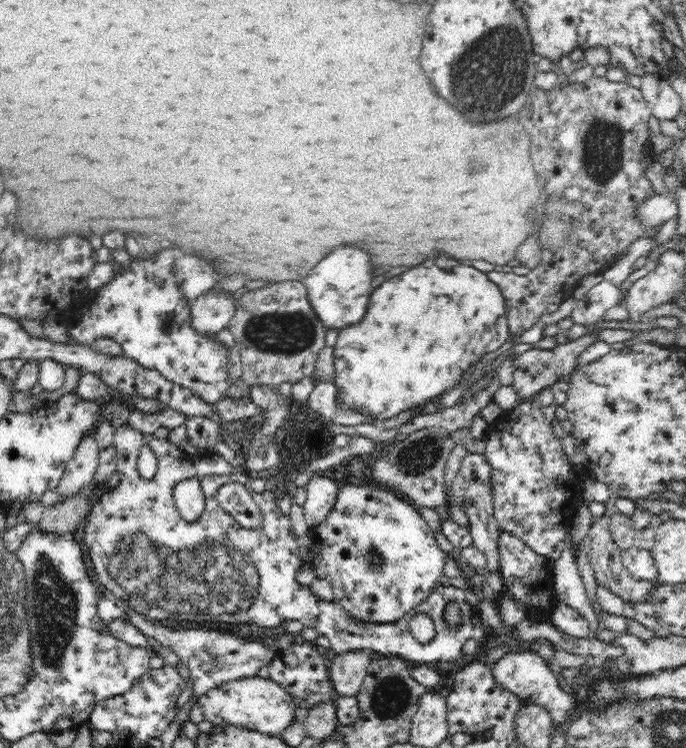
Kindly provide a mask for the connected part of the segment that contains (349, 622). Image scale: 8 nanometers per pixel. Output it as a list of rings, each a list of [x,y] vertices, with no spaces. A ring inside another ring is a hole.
[[[129,425],[122,426],[122,428],[116,429],[112,446],[116,449],[117,471],[118,473],[120,473],[122,480],[120,481],[119,485],[116,485],[111,489],[104,489],[97,493],[97,495],[92,497],[90,514],[87,520],[81,526],[81,532],[79,532],[78,535],[79,538],[81,538],[83,545],[85,546],[87,556],[91,558],[92,564],[94,565],[97,574],[97,576],[95,576],[94,579],[102,588],[102,590],[104,590],[105,593],[107,593],[108,595],[116,596],[118,600],[126,602],[128,606],[136,609],[137,612],[139,614],[142,614],[146,619],[151,620],[153,622],[158,622],[158,618],[162,618],[162,620],[166,620],[166,618],[178,618],[178,620],[186,618],[186,620],[190,620],[190,622],[216,622],[216,620],[218,620],[218,622],[226,622],[226,624],[253,624],[254,626],[262,626],[262,628],[274,628],[274,626],[277,626],[278,624],[283,624],[286,621],[296,620],[299,623],[303,624],[303,626],[308,626],[308,628],[314,628],[318,635],[325,636],[326,638],[328,638],[331,647],[338,654],[346,653],[347,651],[353,651],[356,649],[369,649],[370,652],[380,653],[384,656],[391,655],[405,660],[414,660],[416,662],[429,665],[433,665],[438,660],[458,660],[457,667],[464,664],[462,654],[460,653],[460,648],[462,648],[462,644],[464,644],[466,640],[470,640],[470,638],[475,638],[476,640],[482,642],[482,640],[484,640],[485,636],[487,635],[488,629],[481,622],[481,618],[479,617],[479,610],[474,609],[470,604],[468,604],[468,602],[466,602],[466,599],[464,598],[464,593],[461,589],[458,589],[457,587],[450,588],[450,590],[454,590],[453,599],[452,596],[448,596],[448,585],[441,585],[434,588],[432,594],[429,596],[429,601],[427,603],[424,602],[423,605],[418,604],[418,606],[414,606],[411,612],[408,612],[401,620],[398,620],[398,622],[396,623],[368,624],[366,622],[361,622],[357,621],[356,619],[353,619],[352,617],[350,617],[350,615],[348,615],[348,613],[344,611],[344,609],[338,603],[326,602],[321,598],[318,598],[318,596],[314,594],[314,591],[312,591],[312,587],[310,587],[310,585],[302,585],[300,584],[300,582],[298,582],[298,580],[296,580],[296,573],[302,570],[304,562],[298,555],[298,543],[296,543],[295,534],[293,532],[292,525],[290,524],[290,517],[286,515],[280,507],[275,505],[274,500],[276,498],[274,494],[270,492],[270,490],[266,489],[266,491],[264,491],[263,493],[255,493],[253,490],[250,490],[250,494],[253,496],[253,499],[258,504],[258,507],[260,507],[260,509],[262,510],[263,523],[262,528],[260,528],[260,530],[247,529],[243,526],[240,526],[238,522],[236,522],[236,519],[231,514],[228,514],[225,510],[222,510],[222,508],[218,506],[218,503],[213,499],[213,494],[216,492],[216,489],[221,484],[226,484],[230,482],[240,482],[248,487],[248,485],[252,482],[253,476],[249,475],[245,471],[239,470],[236,470],[235,472],[230,473],[227,476],[202,476],[202,478],[198,476],[198,483],[200,483],[201,489],[203,490],[203,493],[205,494],[206,498],[205,507],[204,510],[201,512],[201,515],[194,522],[190,522],[186,519],[183,519],[181,517],[181,514],[177,510],[177,506],[175,505],[175,500],[173,497],[173,490],[176,484],[183,482],[184,480],[189,480],[191,478],[196,477],[195,464],[193,463],[192,458],[184,454],[184,452],[182,452],[182,450],[180,450],[178,446],[170,444],[170,442],[168,442],[167,439],[156,439],[156,437],[154,437],[153,434],[142,433],[142,431],[138,431],[137,429],[134,429]],[[144,446],[147,446],[150,450],[152,450],[152,452],[154,452],[157,458],[157,474],[151,480],[142,479],[142,477],[140,477],[140,474],[138,473],[137,458],[139,452],[142,450],[142,448],[144,448]],[[448,600],[458,603],[458,605],[460,605],[460,609],[463,615],[462,624],[460,624],[460,626],[456,626],[456,628],[451,628],[451,626],[447,626],[447,624],[444,623],[444,617],[442,617],[442,612],[444,612],[444,605],[448,602]],[[420,608],[423,608],[424,612],[428,609],[430,619],[436,621],[436,631],[434,633],[434,636],[424,644],[418,642],[416,638],[412,636],[408,624],[408,622],[412,620],[412,618],[415,618],[421,612]],[[334,626],[339,626],[341,630],[343,630],[343,640],[340,640],[338,637],[336,637],[336,635],[334,635]]]

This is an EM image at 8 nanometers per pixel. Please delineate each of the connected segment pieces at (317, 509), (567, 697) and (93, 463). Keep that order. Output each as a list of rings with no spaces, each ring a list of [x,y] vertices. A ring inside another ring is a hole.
[[[314,476],[306,486],[307,499],[303,505],[303,516],[310,526],[322,524],[332,512],[339,488],[324,476]]]
[[[534,651],[510,652],[503,655],[492,668],[492,674],[496,681],[506,687],[508,691],[520,695],[525,702],[532,702],[548,708],[550,716],[556,725],[570,724],[570,718],[574,716],[575,699],[569,693],[564,693],[556,685],[554,673],[545,665],[545,662]]]
[[[86,436],[84,440],[81,440],[80,446],[71,457],[60,483],[56,485],[55,489],[44,492],[40,501],[47,507],[54,506],[58,502],[64,502],[66,498],[76,496],[78,492],[87,490],[94,483],[99,452],[93,436]]]

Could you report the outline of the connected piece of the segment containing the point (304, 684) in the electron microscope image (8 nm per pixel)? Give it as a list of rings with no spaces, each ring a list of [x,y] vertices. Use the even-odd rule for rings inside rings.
[[[291,643],[280,648],[274,648],[273,651],[275,652],[274,656],[271,656],[266,664],[269,677],[292,693],[294,702],[298,707],[311,709],[320,702],[330,702],[330,700],[336,699],[337,694],[332,680],[330,680],[328,668],[326,668],[324,659],[318,653],[317,646],[314,643]]]

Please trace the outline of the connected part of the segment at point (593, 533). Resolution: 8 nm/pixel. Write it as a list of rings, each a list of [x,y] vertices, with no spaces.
[[[608,513],[598,518],[590,527],[588,534],[586,534],[586,538],[584,538],[583,550],[588,557],[588,562],[594,573],[597,586],[611,590],[614,594],[624,599],[624,601],[630,601],[630,603],[637,603],[650,599],[651,590],[655,587],[655,582],[636,580],[626,568],[624,568],[621,555],[622,550],[616,544],[610,532]]]

